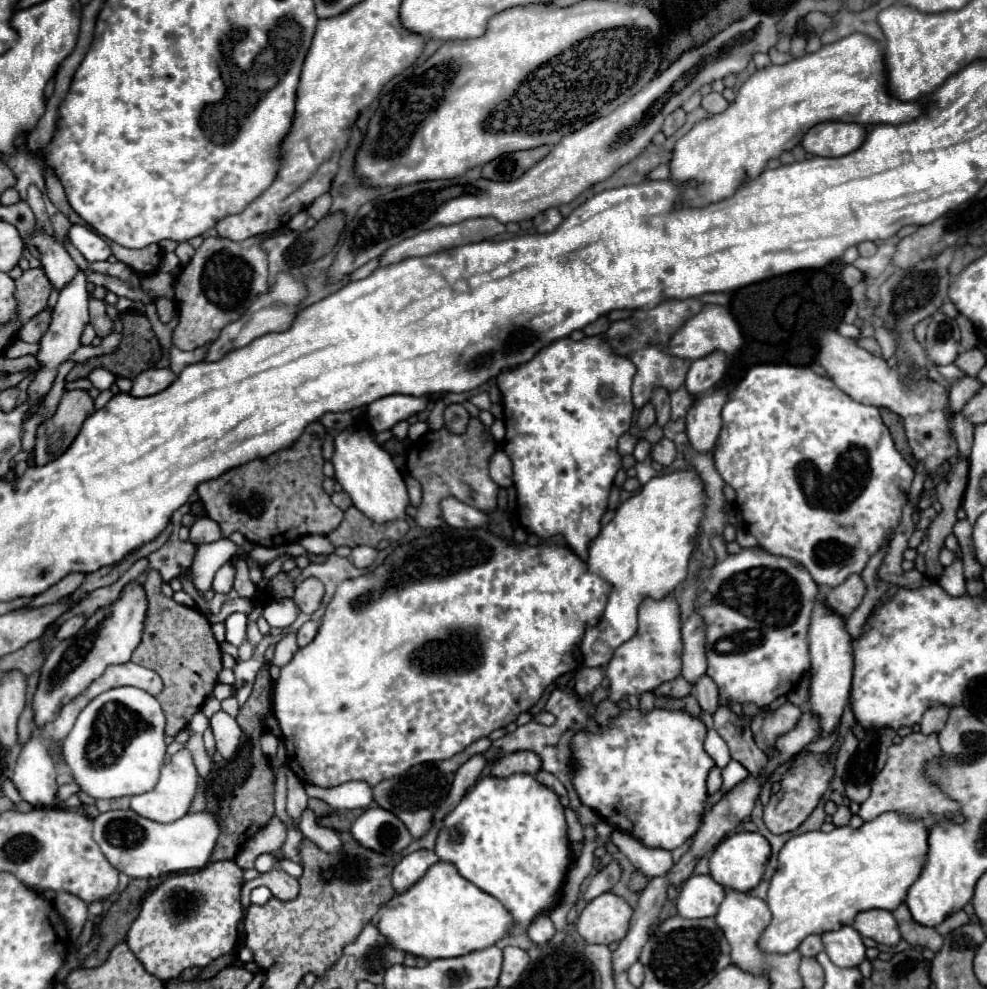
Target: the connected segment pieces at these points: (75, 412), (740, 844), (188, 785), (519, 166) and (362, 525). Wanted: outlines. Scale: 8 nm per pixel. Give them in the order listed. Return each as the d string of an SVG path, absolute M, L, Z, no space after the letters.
M67 391L59 403L55 417L45 421L37 429L35 465L41 467L63 455L79 435L81 425L93 413L93 409L93 399L87 391Z
M733 833L727 835L711 853L709 857L709 865L711 865L711 877L721 885L721 887L733 887L733 891L745 891L749 893L751 889L755 889L763 877L765 871L765 863L769 861L771 855L771 847L767 843L767 839L759 833Z
M183 747L181 751L171 755L169 761L163 763L161 777L151 791L131 797L131 809L145 819L159 821L159 823L173 823L173 821L187 815L187 811L189 811L189 807L197 795L197 781L199 781L199 773L197 773L193 755L187 747Z
M539 145L539 147L533 147L533 149L501 155L497 159L489 161L487 165L483 165L481 173L483 173L485 179L513 181L513 179L521 177L529 167L533 167L533 163L543 159L549 151L551 151L551 145Z
M349 507L345 511L341 525L335 531L331 531L327 537L331 539L331 543L335 547L339 547L339 545L347 545L347 547L371 545L371 547L377 547L381 539L399 541L407 531L409 531L407 521L393 521L393 523L377 525L377 523L369 521L355 507Z

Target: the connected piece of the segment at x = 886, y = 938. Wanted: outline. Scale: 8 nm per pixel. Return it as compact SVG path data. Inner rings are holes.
M883 909L863 911L855 917L853 927L863 937L869 937L887 947L895 947L901 941L901 933L899 933L897 921L893 919L891 911L883 911Z

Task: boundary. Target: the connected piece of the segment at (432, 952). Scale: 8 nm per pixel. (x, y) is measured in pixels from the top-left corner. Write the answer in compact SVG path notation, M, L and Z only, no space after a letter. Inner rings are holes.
M435 863L407 891L393 895L379 907L377 929L387 943L403 953L423 959L451 959L495 945L513 925L505 907L471 881L463 879L451 863Z

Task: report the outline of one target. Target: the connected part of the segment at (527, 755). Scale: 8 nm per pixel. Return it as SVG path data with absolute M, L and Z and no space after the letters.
M515 751L499 757L491 765L491 775L495 777L509 777L513 773L531 773L535 775L541 771L541 757L533 751Z

